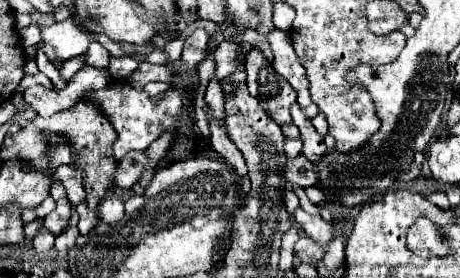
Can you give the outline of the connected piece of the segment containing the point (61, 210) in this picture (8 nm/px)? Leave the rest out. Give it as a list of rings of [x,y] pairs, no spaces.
[[[61,199],[57,201],[57,209],[43,219],[43,225],[57,237],[69,229],[69,219],[71,219],[71,203],[67,199]]]

